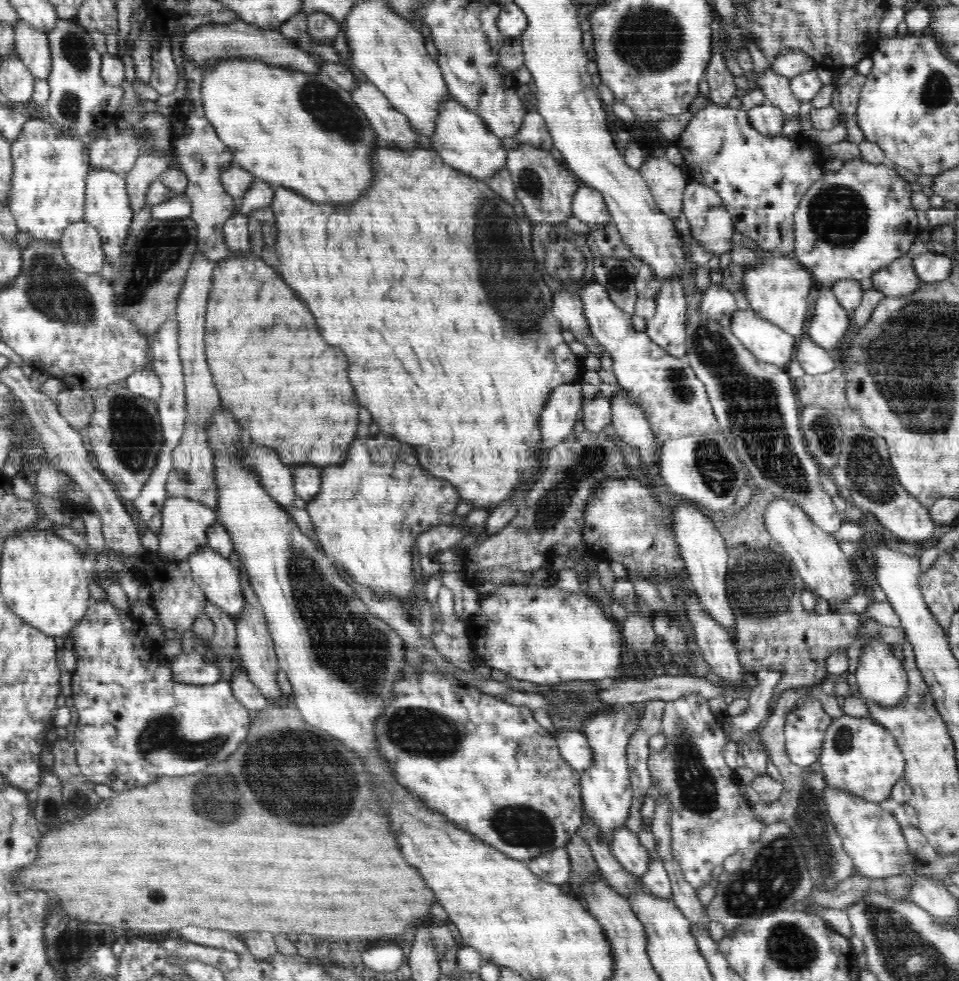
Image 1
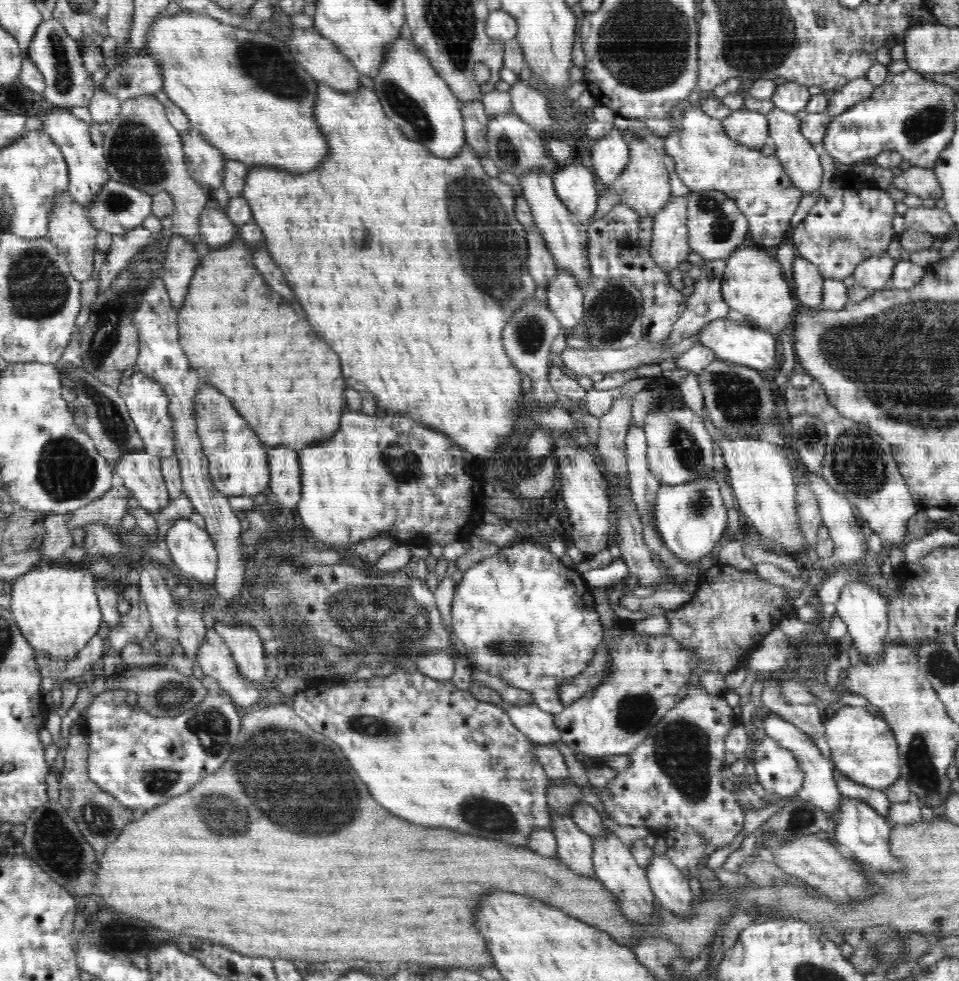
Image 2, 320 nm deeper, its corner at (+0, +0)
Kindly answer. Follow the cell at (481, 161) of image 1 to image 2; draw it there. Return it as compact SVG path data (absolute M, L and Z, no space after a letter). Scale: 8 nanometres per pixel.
M396 38L388 45L383 63L378 72L372 77L374 82L374 92L379 98L383 112L387 117L395 122L400 130L409 139L419 142L438 157L452 158L459 153L466 144L463 118L461 115L461 101L450 90L448 83L440 78L440 75L432 68L429 58L420 50L415 41Z

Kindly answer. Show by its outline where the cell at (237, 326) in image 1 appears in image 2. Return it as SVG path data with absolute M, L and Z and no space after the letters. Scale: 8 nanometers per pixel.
M239 239L228 242L223 249L213 249L204 257L199 258L198 267L194 276L190 281L190 286L186 296L184 297L182 306L177 310L177 324L179 343L181 349L186 353L191 367L198 371L200 379L206 385L218 388L222 394L226 394L236 410L246 419L251 429L259 436L261 442L268 448L290 447L296 451L302 450L310 445L315 445L320 440L329 439L337 430L340 424L340 414L344 410L344 390L346 390L346 382L342 378L342 368L338 362L338 356L328 348L328 344L324 344L308 326L306 320L300 320L300 316L290 308L290 306L280 306L282 298L272 292L268 288L268 284L264 282L264 278L260 276L260 272L254 266L253 253L247 249L247 246Z

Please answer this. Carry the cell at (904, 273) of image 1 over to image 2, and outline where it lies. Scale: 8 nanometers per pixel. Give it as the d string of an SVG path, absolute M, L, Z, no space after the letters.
M889 255L872 256L856 266L852 276L856 284L871 291L878 291L886 288L897 261Z

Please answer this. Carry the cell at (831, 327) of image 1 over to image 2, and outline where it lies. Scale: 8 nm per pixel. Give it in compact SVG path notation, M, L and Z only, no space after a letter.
M796 254L792 264L796 296L807 310L821 310L823 280L818 268Z

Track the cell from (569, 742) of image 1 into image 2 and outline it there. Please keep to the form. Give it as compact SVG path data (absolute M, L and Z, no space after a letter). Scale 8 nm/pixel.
M503 704L503 710L510 722L528 736L534 743L554 746L560 739L560 731L556 728L554 717L543 712L537 705L515 706Z

